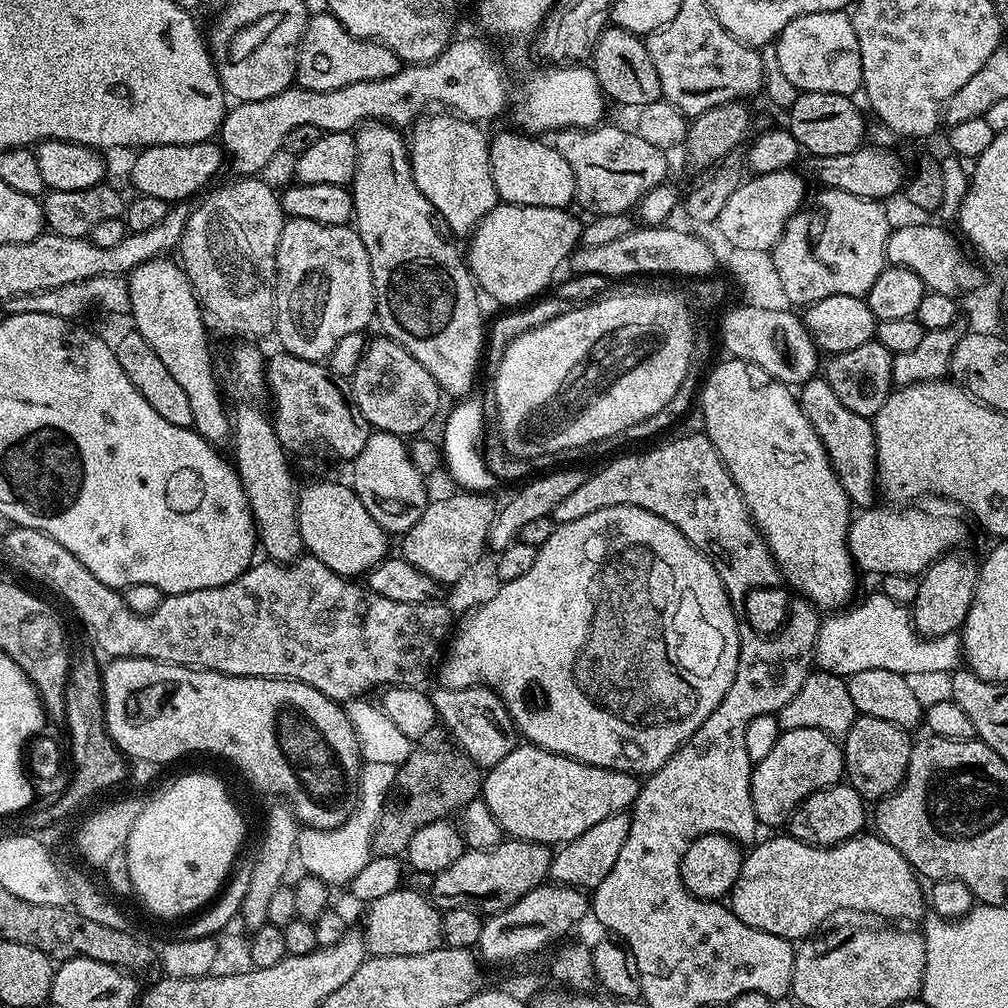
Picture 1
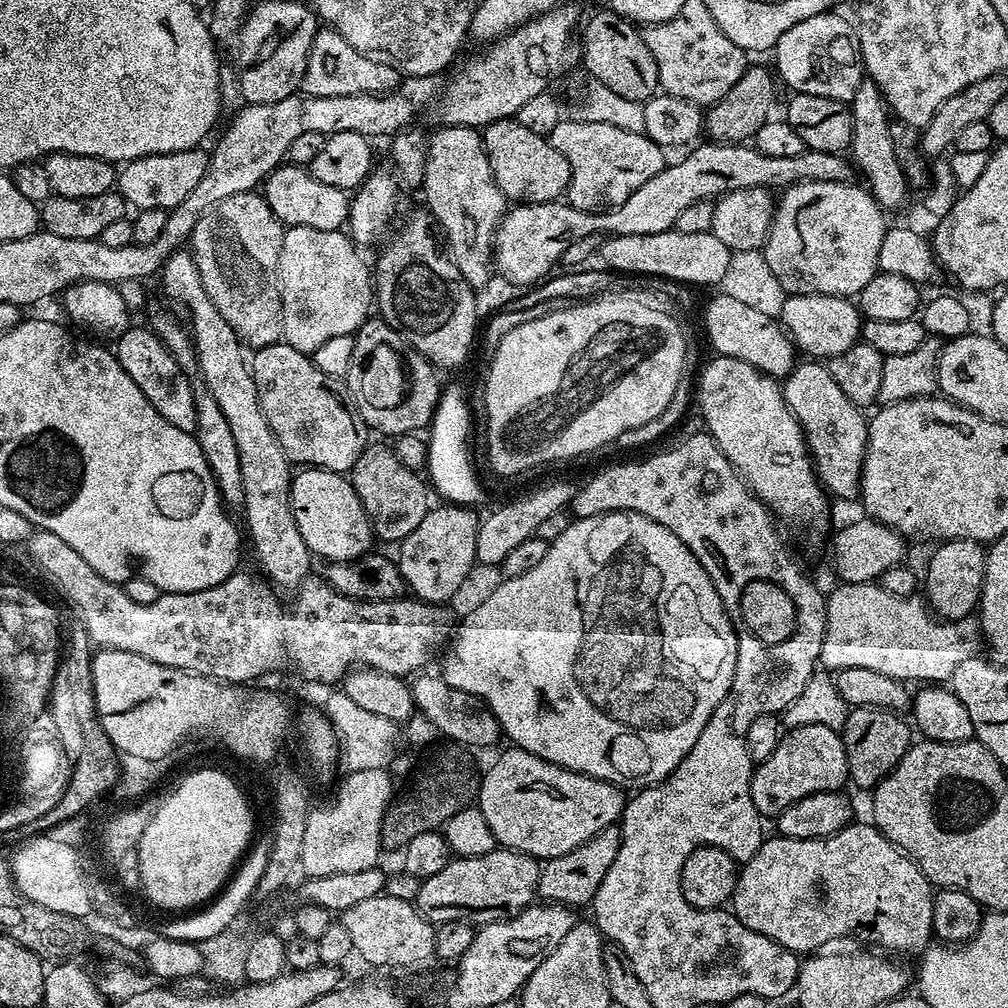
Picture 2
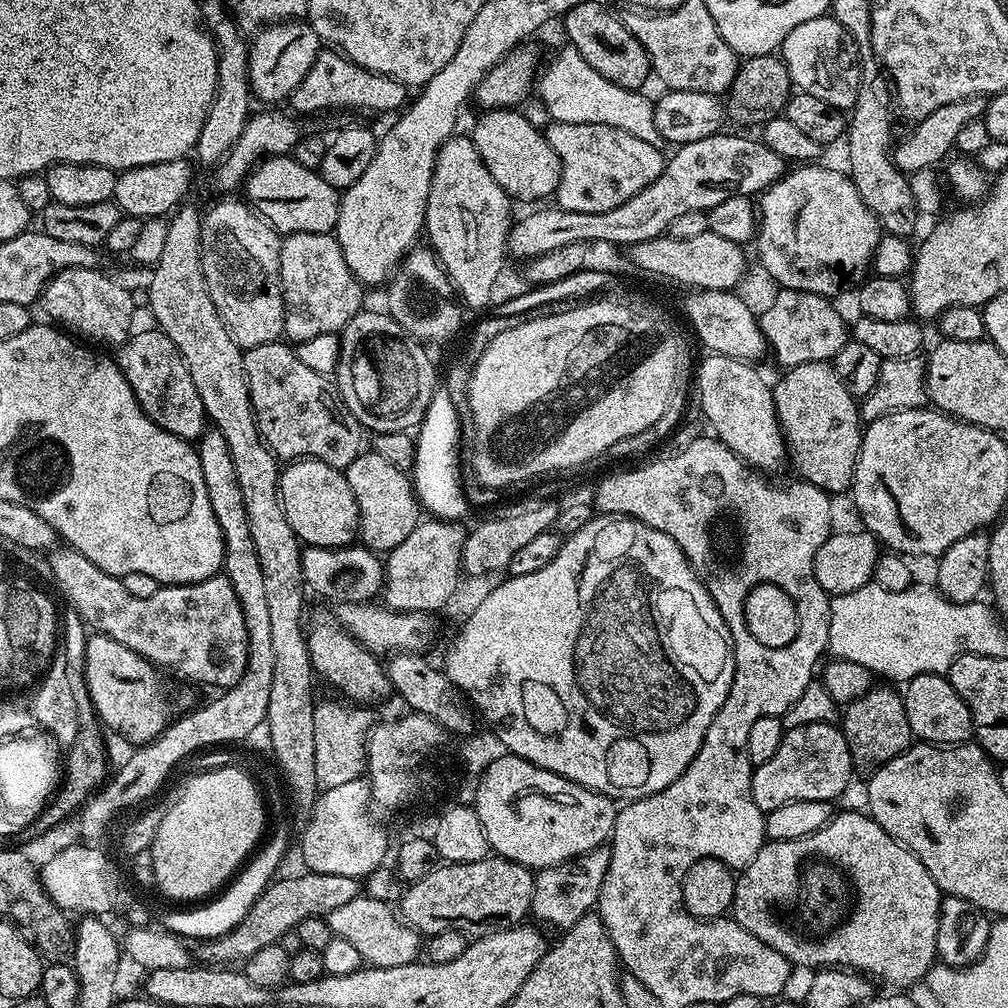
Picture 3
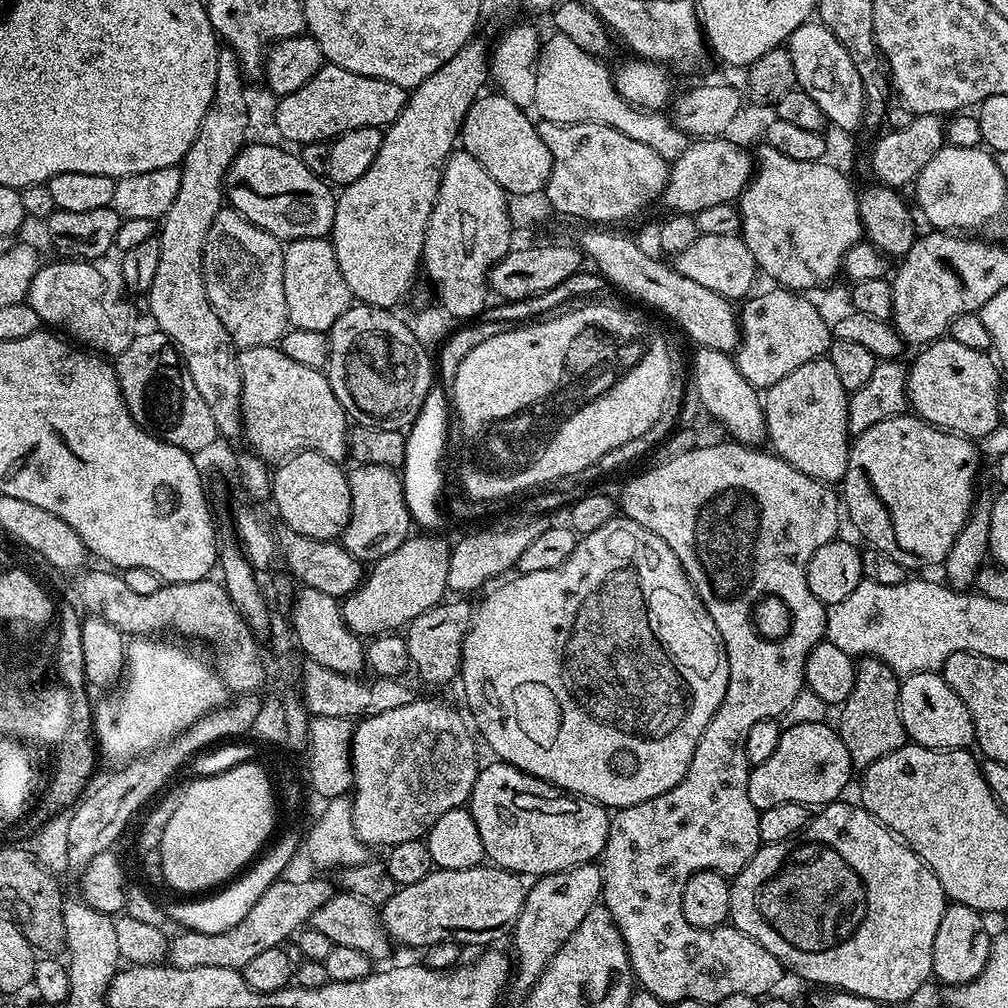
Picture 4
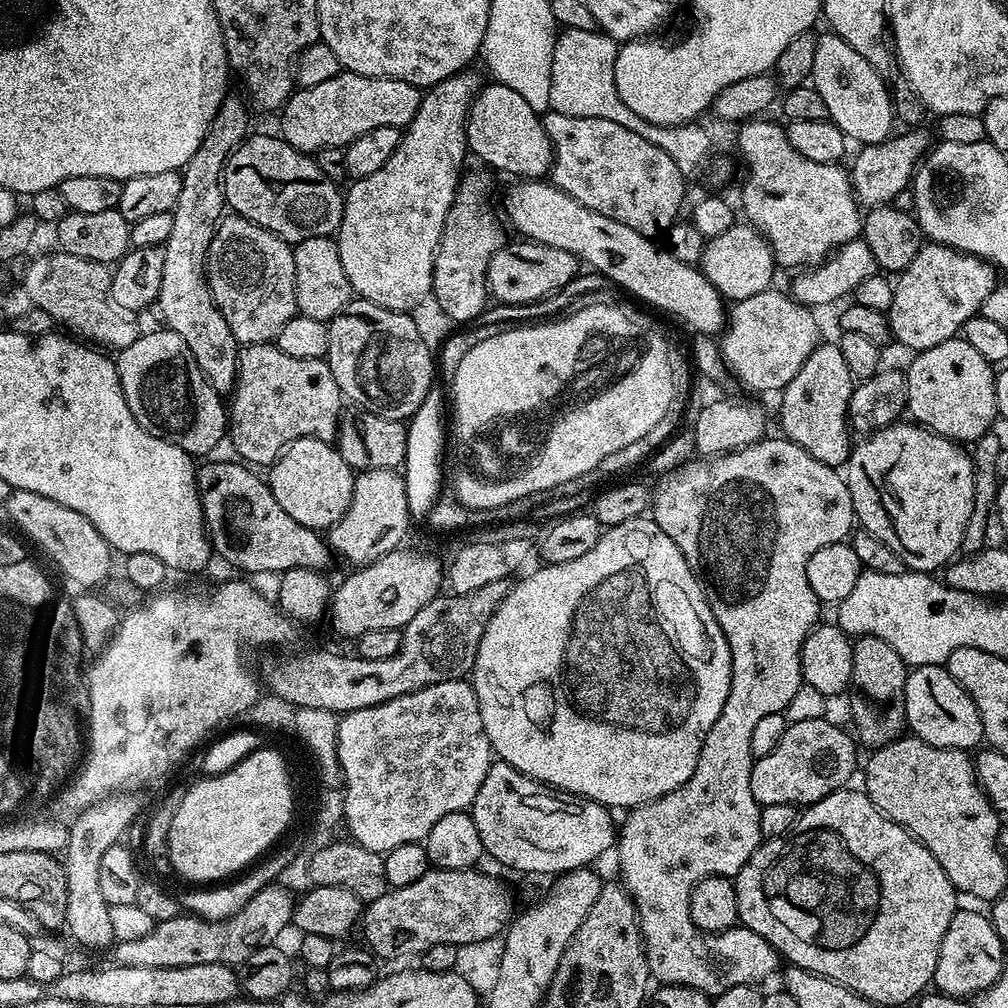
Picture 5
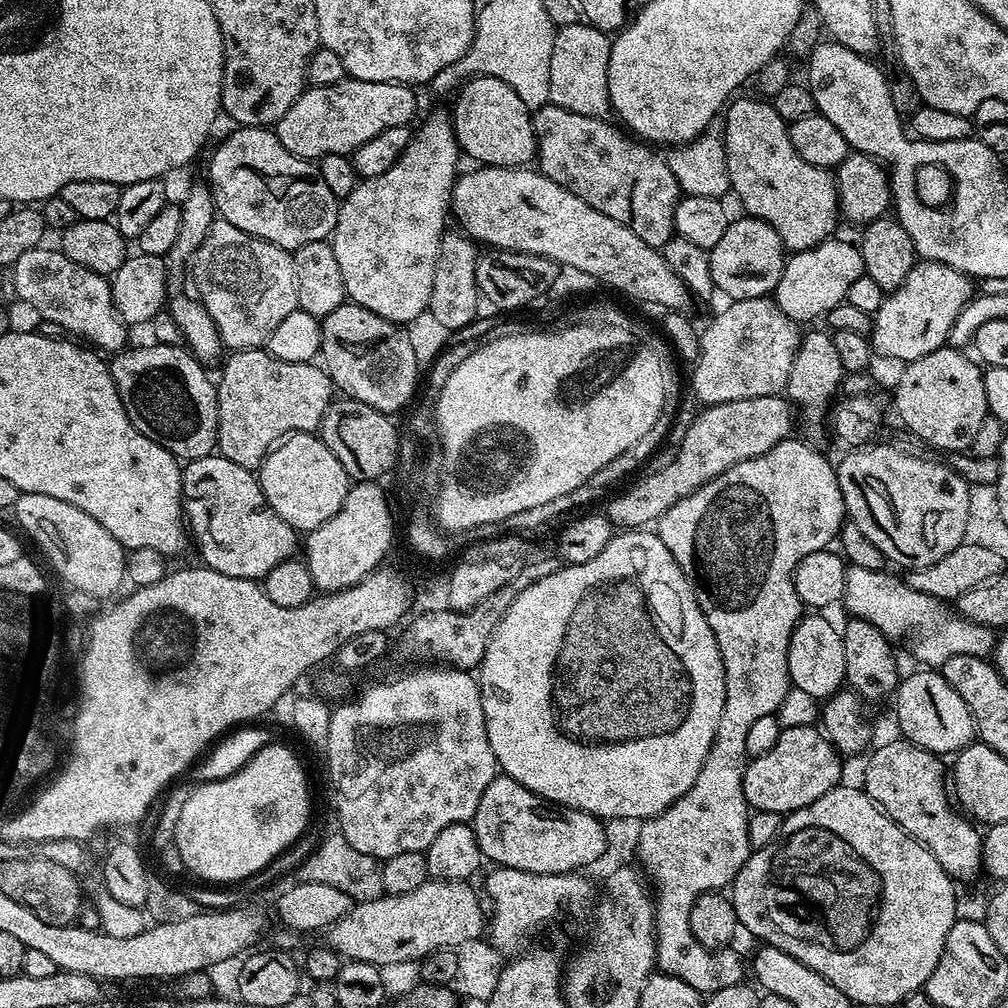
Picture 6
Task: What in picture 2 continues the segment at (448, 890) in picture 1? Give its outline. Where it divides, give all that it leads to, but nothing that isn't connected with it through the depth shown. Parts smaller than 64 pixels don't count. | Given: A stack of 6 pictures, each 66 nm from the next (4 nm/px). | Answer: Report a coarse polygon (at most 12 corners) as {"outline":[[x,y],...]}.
{"outline":[[535,856],[449,859],[414,903],[433,925],[506,921],[537,899]]}

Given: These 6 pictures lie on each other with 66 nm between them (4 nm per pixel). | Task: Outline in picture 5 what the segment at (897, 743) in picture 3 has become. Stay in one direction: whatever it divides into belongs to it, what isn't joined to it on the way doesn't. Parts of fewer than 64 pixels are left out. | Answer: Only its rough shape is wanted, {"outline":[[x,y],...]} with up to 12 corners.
{"outline":[[880,638],[852,644],[855,739],[881,748],[905,731],[909,671]]}

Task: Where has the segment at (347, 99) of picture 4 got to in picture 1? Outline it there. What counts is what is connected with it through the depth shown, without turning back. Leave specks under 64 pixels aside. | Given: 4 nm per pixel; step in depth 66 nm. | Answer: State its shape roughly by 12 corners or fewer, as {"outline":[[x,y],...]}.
{"outline":[[331,12],[308,17],[295,83],[325,92],[390,78],[402,61]]}

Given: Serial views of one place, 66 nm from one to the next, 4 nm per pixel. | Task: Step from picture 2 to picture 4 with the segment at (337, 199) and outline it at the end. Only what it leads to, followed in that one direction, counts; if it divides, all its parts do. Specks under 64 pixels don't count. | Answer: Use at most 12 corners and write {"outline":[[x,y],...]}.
{"outline":[[241,148],[227,203],[281,242],[327,237],[337,198],[295,151]]}

